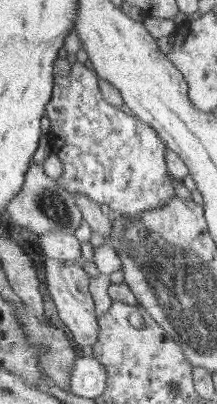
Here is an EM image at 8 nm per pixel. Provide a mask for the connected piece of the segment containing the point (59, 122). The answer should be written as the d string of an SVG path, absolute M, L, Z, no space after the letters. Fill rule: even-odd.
M75 61L70 73L67 76L56 74L54 82L54 92L46 115L52 132L63 142L63 145L57 145L57 149L53 149L64 167L61 177L57 179L59 187L73 195L87 194L93 203L99 203L125 219L137 219L145 211L156 210L169 203L175 194L166 160L169 149L156 128L135 114L125 113L119 106L107 103L99 89L98 73L93 68L85 67L84 63Z

